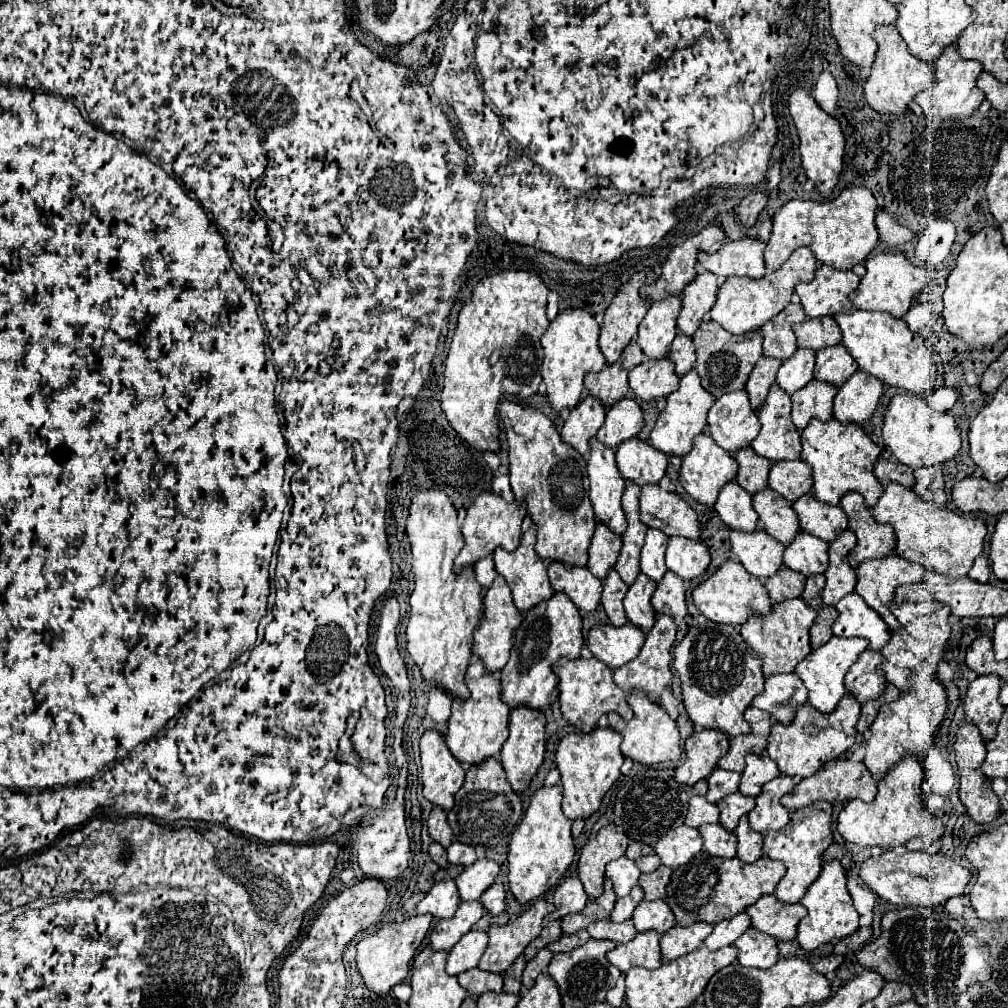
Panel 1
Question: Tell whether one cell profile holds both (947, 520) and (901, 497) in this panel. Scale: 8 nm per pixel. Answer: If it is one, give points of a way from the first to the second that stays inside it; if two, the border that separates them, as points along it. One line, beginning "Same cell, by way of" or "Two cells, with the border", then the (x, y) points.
Same cell, by way of (925, 514)

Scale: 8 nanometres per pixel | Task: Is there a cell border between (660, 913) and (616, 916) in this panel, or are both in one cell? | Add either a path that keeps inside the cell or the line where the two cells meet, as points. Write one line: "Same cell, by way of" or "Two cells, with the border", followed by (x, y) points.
Two cells, with the border (632, 920), (633, 913), (635, 912), (637, 905), (639, 905), (639, 903), (641, 903), (641, 901), (644, 900)

